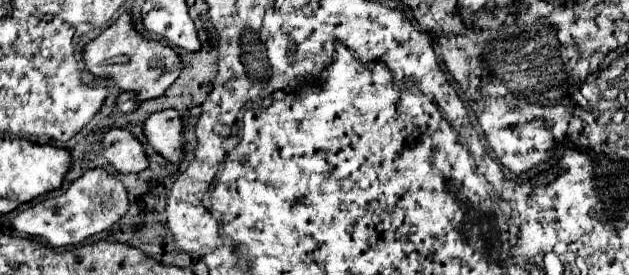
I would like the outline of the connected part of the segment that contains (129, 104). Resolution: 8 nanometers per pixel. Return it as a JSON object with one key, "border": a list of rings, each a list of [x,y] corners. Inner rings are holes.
{"border":[[[122,92],[122,94],[118,96],[118,100],[116,100],[116,108],[118,108],[120,112],[124,112],[124,114],[134,112],[136,106],[138,106],[138,102],[134,100],[134,94],[128,94],[128,92]]]}

